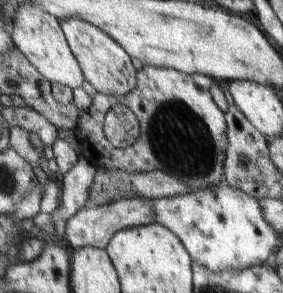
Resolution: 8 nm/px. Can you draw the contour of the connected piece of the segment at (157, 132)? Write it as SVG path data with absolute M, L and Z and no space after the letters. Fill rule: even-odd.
M143 65L137 74L137 86L132 93L125 96L106 95L97 92L92 105L82 112L80 125L74 131L80 144L80 154L86 157L97 168L126 169L130 173L158 170L184 181L190 189L203 190L218 185L225 175L225 163L228 151L229 135L227 115L216 105L212 93L199 87L194 77L176 69L168 69L153 65ZM115 105L127 105L140 121L140 137L138 141L126 149L112 146L105 135L105 117Z

